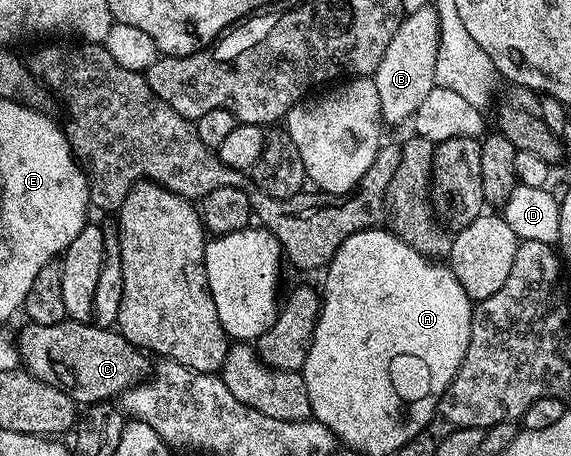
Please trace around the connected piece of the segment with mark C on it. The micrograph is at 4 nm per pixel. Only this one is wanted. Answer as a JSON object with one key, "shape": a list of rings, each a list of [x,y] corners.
{"shape":[[[70,319],[54,326],[25,325],[20,336],[18,332],[20,364],[34,378],[65,392],[77,405],[91,406],[118,398],[133,384],[144,383],[154,371],[153,361],[112,328]]]}

